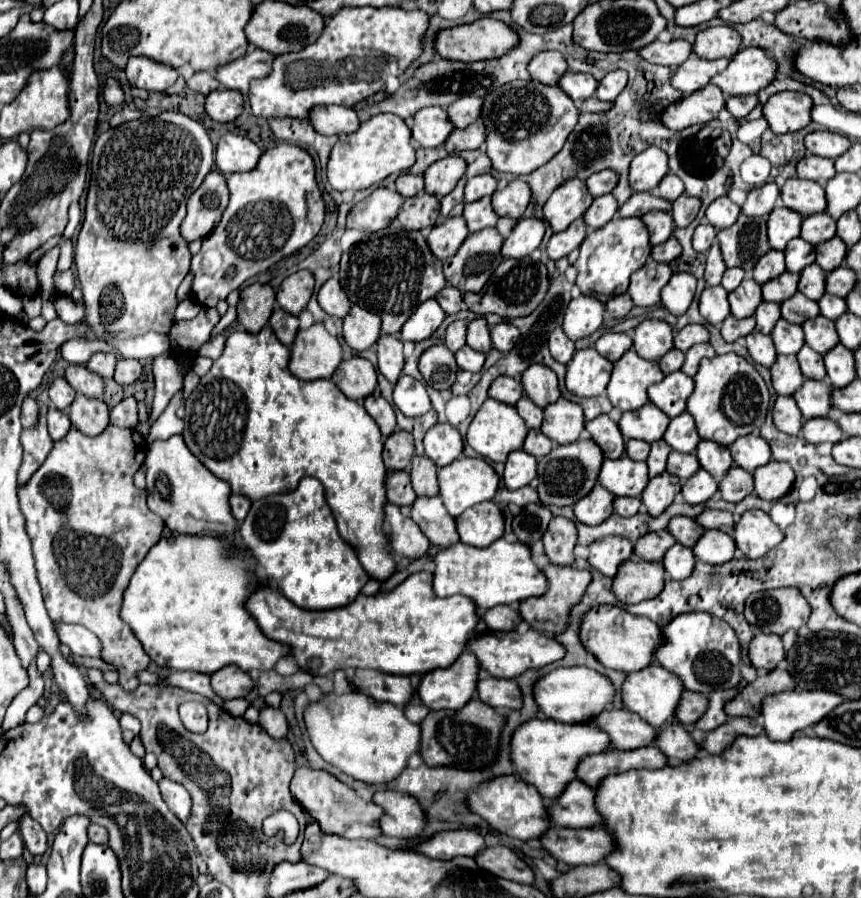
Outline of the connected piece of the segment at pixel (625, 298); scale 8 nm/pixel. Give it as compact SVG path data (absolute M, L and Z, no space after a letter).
M629 293L615 295L615 297L611 297L611 299L605 303L605 311L607 311L613 319L625 317L625 315L631 311L631 307L633 307L633 303L631 303Z

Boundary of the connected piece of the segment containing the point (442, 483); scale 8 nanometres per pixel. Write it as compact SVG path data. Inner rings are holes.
M461 455L453 463L441 467L437 471L437 479L439 479L439 495L443 499L445 509L451 513L451 517L459 517L471 505L491 501L497 487L499 487L499 477L485 459L479 459L479 457L471 459L471 457L465 457L465 455Z

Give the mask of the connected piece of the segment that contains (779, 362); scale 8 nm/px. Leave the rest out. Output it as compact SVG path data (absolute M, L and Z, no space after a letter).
M777 355L771 367L771 381L777 395L793 395L795 389L803 383L799 363L795 355Z

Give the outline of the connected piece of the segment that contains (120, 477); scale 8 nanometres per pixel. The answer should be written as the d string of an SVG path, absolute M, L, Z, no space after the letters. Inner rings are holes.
M109 425L101 435L97 437L87 437L83 435L79 429L71 427L67 435L59 441L54 443L51 453L47 457L47 461L41 465L41 469L35 473L35 477L31 477L31 481L27 481L27 485L19 487L19 503L21 503L21 511L25 515L26 529L30 536L31 543L33 543L33 557L35 557L35 569L37 569L37 579L41 583L41 591L43 591L43 599L45 599L45 607L49 611L49 617L53 621L61 621L61 623L79 623L83 627L87 627L89 631L93 631L97 635L97 639L103 645L103 659L111 665L115 665L117 673L119 673L119 683L125 691L135 691L139 685L139 671L145 671L151 663L151 659L147 657L141 641L135 637L135 633L129 629L129 625L123 625L123 621L119 619L119 603L123 599L123 589L129 585L131 573L135 571L135 567L143 561L143 557L147 555L147 551L161 539L161 531L163 531L163 519L155 513L151 513L147 509L145 503L145 491L137 489L133 485L133 475L135 471L143 465L145 461L145 449L147 443L143 439L143 435L137 433L137 429L127 429L127 427L115 427ZM63 529L71 529L71 539L57 539L57 535Z

